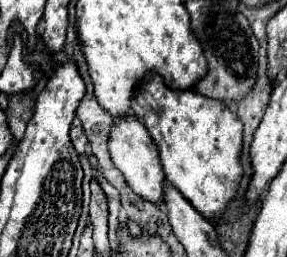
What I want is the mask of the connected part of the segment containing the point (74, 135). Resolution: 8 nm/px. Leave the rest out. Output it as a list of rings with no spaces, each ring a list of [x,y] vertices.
[[[71,128],[71,142],[73,142],[73,148],[77,154],[83,154],[85,148],[87,148],[87,136],[83,132],[83,128]]]

